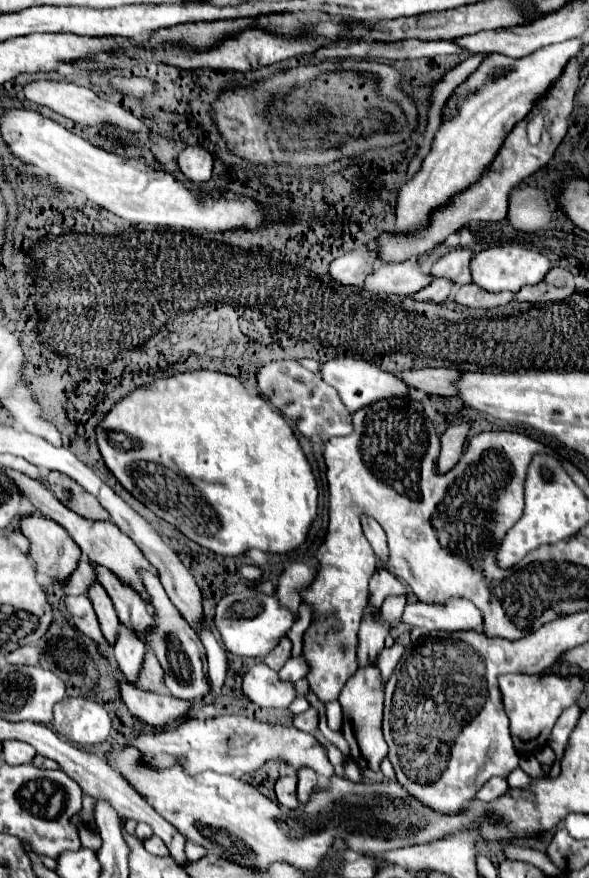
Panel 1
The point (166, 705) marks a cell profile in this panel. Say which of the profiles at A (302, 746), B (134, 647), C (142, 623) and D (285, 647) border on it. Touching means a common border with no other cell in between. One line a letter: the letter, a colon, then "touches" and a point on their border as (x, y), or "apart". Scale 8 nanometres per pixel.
A: touches (172, 724)
B: touches (124, 676)
C: apart
D: apart

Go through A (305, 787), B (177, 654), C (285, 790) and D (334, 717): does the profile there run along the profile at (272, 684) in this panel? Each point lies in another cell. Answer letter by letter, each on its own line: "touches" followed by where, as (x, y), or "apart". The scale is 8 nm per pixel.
A: apart
B: apart
C: apart
D: apart

